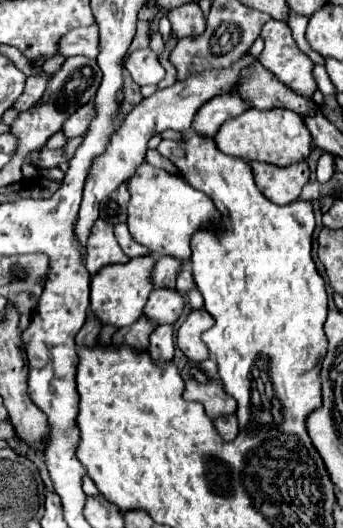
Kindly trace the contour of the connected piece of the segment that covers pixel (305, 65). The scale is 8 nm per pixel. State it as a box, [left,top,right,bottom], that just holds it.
[259,20,317,98]

